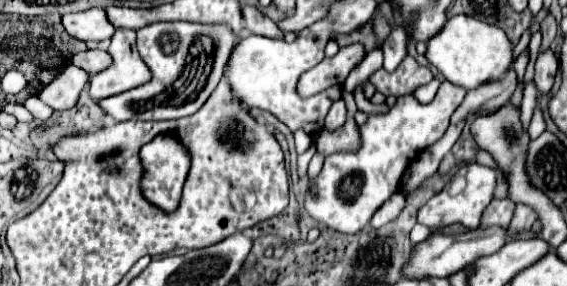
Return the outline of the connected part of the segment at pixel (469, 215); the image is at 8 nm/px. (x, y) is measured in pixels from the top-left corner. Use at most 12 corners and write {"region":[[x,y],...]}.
{"region":[[461,167],[421,209],[435,231],[451,223],[479,227],[493,199],[497,171]]}

